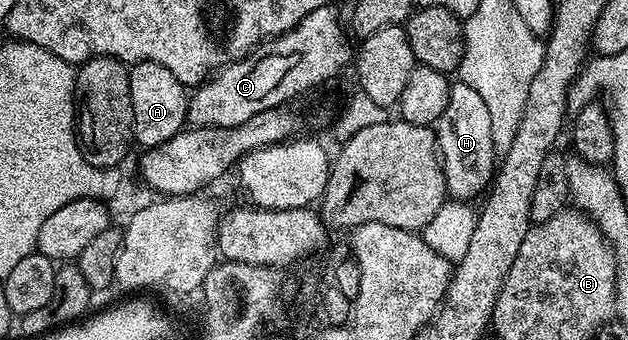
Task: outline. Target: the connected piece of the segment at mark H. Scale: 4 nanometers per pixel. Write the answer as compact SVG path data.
M453 81L446 112L442 112L442 116L434 123L434 129L447 193L456 200L467 199L468 182L472 182L473 192L483 195L494 177L494 167L498 162L498 151L492 146L492 125L490 112L486 112L486 100L482 100L482 96L478 96L470 84Z

